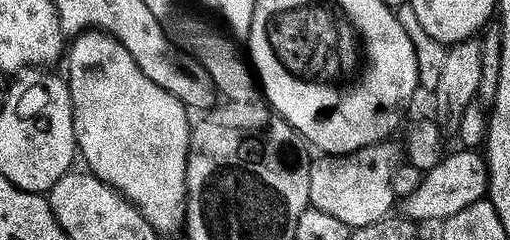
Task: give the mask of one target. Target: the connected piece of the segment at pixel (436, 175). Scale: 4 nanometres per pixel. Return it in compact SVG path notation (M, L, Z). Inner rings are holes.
M462 150L443 155L439 164L424 173L422 180L412 190L412 194L401 197L400 208L407 221L421 222L426 219L441 221L452 218L452 214L464 210L464 206L472 206L472 202L483 199L487 195L490 175L486 172L486 157L478 150Z

